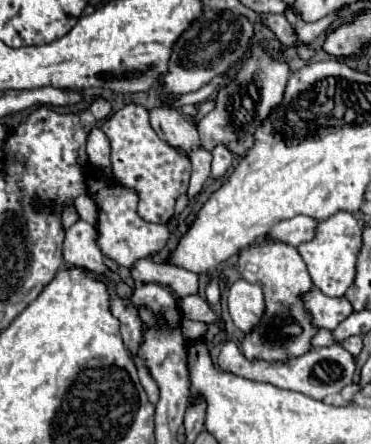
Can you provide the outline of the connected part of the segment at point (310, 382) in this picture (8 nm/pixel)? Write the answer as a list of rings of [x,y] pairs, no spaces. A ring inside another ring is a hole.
[[[227,341],[219,353],[217,359],[219,367],[227,373],[245,377],[245,379],[253,379],[253,381],[265,381],[271,383],[275,387],[281,389],[289,389],[289,391],[299,391],[311,399],[323,401],[327,395],[331,393],[339,393],[345,385],[351,383],[353,373],[355,373],[355,359],[349,351],[345,351],[339,343],[331,345],[331,347],[321,347],[321,349],[311,349],[309,353],[295,357],[295,359],[287,359],[287,361],[257,361],[257,359],[247,359],[239,347],[233,341]]]

